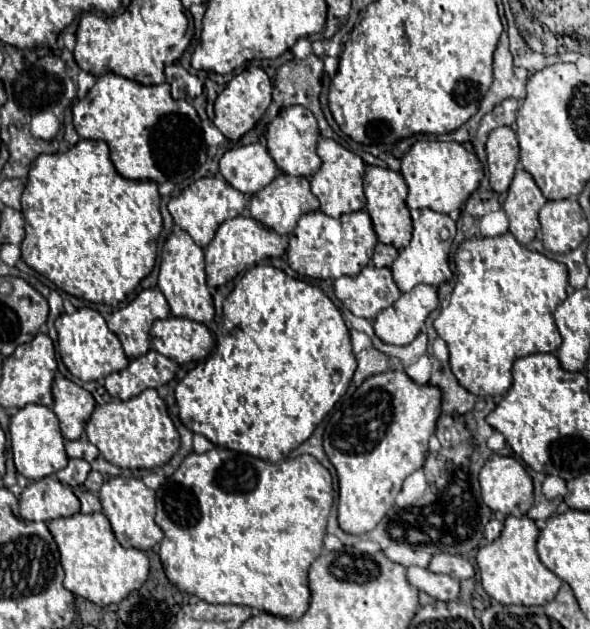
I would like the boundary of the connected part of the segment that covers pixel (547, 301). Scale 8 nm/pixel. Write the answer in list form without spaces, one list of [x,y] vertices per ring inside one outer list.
[[[511,233],[499,237],[473,237],[459,245],[455,253],[457,285],[451,301],[433,321],[439,337],[449,345],[451,369],[459,383],[473,395],[505,395],[511,387],[511,367],[519,357],[533,353],[553,353],[561,345],[553,311],[567,297],[567,267],[537,251],[529,251]]]

